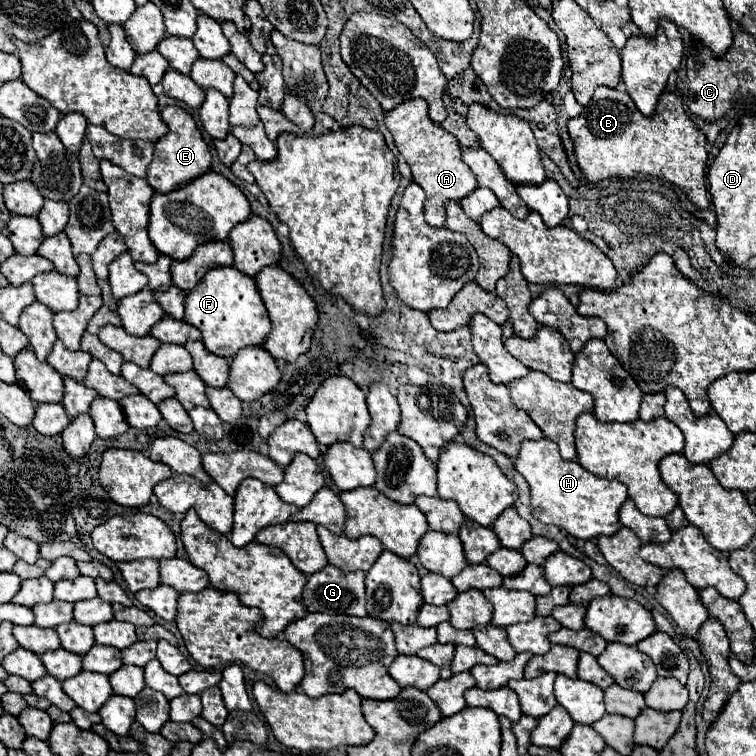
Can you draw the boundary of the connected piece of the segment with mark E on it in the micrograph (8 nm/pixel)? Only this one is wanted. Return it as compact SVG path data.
M164 107L160 115L170 131L162 139L158 139L154 145L154 159L148 167L146 181L150 183L150 187L154 187L154 191L168 193L186 185L194 177L200 177L202 173L206 173L210 169L212 155L206 141L202 139L200 129L196 127L196 121L192 119L188 111L184 111L182 107Z

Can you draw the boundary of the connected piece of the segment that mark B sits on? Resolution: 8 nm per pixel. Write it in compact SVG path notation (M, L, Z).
M598 87L590 105L568 121L568 133L574 141L578 167L588 183L598 185L610 177L628 179L634 175L662 177L680 187L698 209L710 207L704 179L706 135L688 119L680 93L664 91L656 113L648 119L638 111L628 93Z

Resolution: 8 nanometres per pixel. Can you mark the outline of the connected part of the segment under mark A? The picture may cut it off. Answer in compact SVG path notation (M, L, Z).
M410 99L410 101L400 103L398 107L386 113L384 123L390 129L400 155L410 165L414 181L426 193L426 203L424 203L426 221L432 227L444 227L446 225L446 203L460 201L478 187L476 177L472 175L470 167L462 161L458 139L450 135L448 131L444 131L440 125L430 121L428 103L424 103L424 99Z

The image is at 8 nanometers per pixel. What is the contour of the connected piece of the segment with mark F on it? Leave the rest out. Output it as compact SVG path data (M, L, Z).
M218 267L204 275L186 297L184 321L198 327L204 345L220 357L234 357L244 347L262 345L270 333L270 319L256 281L234 267Z

